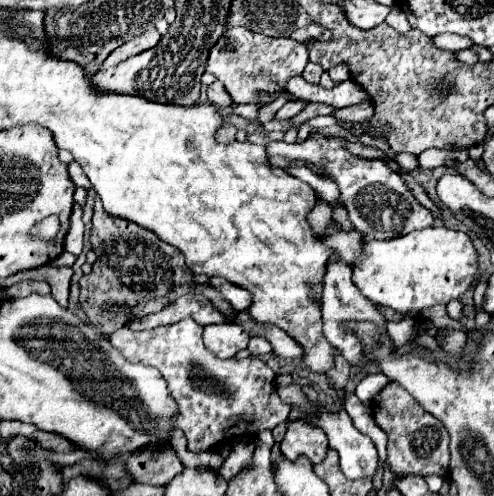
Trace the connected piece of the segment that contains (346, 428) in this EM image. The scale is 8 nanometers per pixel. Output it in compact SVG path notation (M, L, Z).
M344 410L324 412L316 426L324 426L330 448L340 454L340 468L346 478L374 478L378 470L378 452L374 442L352 426Z

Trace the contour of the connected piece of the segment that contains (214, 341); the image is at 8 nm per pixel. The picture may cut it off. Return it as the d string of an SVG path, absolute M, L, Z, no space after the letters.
M236 322L210 324L204 328L204 346L214 352L218 358L232 358L236 352L248 346L250 334L242 330Z

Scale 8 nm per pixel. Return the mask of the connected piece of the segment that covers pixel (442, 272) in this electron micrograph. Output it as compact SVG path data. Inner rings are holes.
M430 226L392 240L368 240L364 256L354 264L352 280L360 288L360 292L374 304L388 306L402 314L408 312L416 314L422 308L448 304L452 298L460 298L462 294L472 290L476 276L478 276L478 250L474 248L474 242L464 232L448 230L446 226Z

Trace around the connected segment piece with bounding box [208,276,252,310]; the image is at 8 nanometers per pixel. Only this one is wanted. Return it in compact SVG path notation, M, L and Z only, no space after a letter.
M216 276L208 280L208 286L212 286L214 290L218 290L236 310L246 310L248 308L248 300L252 300L248 296L248 292L244 292L242 288L236 288L234 284L228 284L228 282L224 282L224 280L216 278Z

